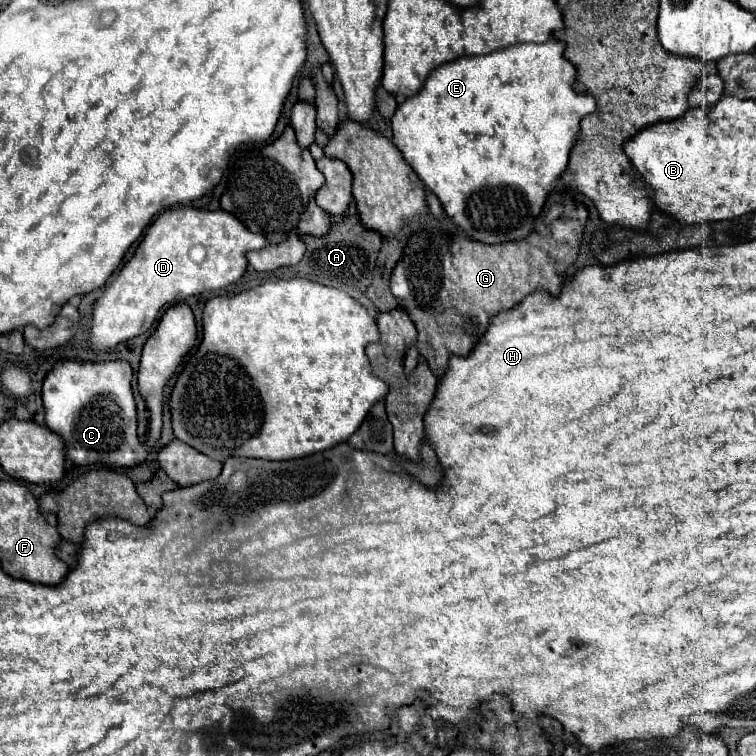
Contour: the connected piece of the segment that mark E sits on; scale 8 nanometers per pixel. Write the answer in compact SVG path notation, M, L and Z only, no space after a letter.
M550 38L544 44L514 44L502 50L494 50L484 56L460 56L444 66L438 66L424 82L424 86L418 90L418 94L404 100L404 104L398 106L398 110L392 116L392 142L396 148L404 154L404 160L414 168L414 172L420 176L420 180L426 184L428 190L432 190L450 220L466 232L472 240L484 242L484 244L502 244L526 238L534 230L534 222L552 190L552 184L560 174L566 170L570 150L578 142L580 136L580 120L596 110L596 102L588 94L580 94L574 90L574 66L564 58L564 44L556 38Z

